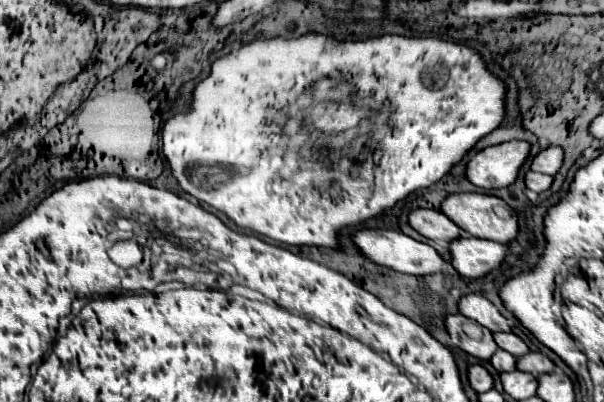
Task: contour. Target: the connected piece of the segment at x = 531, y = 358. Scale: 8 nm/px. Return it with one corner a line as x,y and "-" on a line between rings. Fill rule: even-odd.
526,353
524,357
518,357
516,369
532,373
532,375
542,375
542,373
554,371
554,363
542,353
-
534,367
542,367
542,369
534,369

